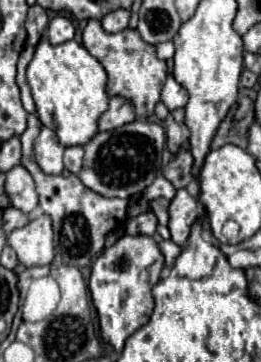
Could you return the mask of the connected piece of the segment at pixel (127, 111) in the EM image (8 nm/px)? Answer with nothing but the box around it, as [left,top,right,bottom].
[98,97,136,131]

